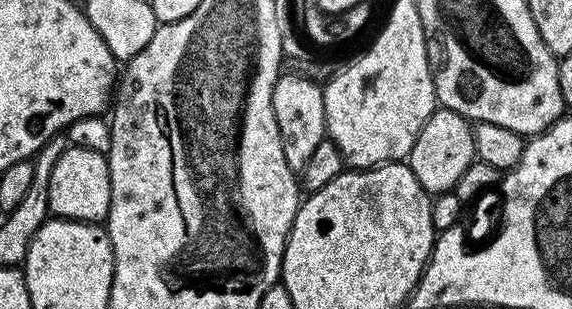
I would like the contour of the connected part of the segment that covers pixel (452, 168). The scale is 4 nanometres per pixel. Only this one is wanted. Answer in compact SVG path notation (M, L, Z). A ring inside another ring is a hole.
M438 107L427 119L427 123L423 123L409 152L407 164L426 193L447 193L457 186L459 175L463 175L463 171L473 165L476 151L473 125L455 111Z

